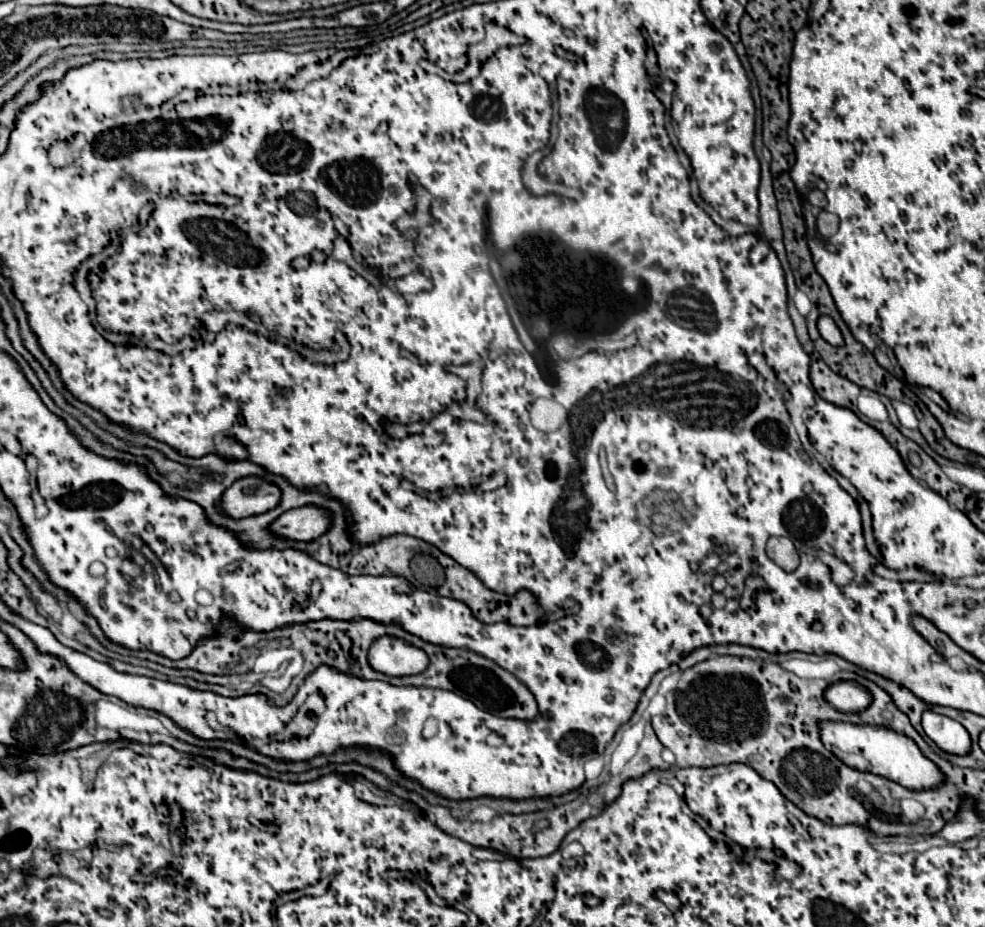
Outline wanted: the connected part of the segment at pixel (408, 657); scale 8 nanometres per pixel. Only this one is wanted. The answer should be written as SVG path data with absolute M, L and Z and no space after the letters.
M378 637L368 653L370 665L376 671L386 675L414 675L422 673L428 667L428 655L424 649L418 649L398 637Z

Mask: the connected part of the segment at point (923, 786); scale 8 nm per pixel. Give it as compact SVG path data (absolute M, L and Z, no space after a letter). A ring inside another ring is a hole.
M820 721L818 727L820 727L820 739L830 753L838 757L842 757L844 753L860 755L866 759L866 771L876 773L884 779L896 781L906 789L912 789L912 791L932 789L945 781L945 775L904 733L892 731L884 725L856 725L856 723L844 723L844 721Z

